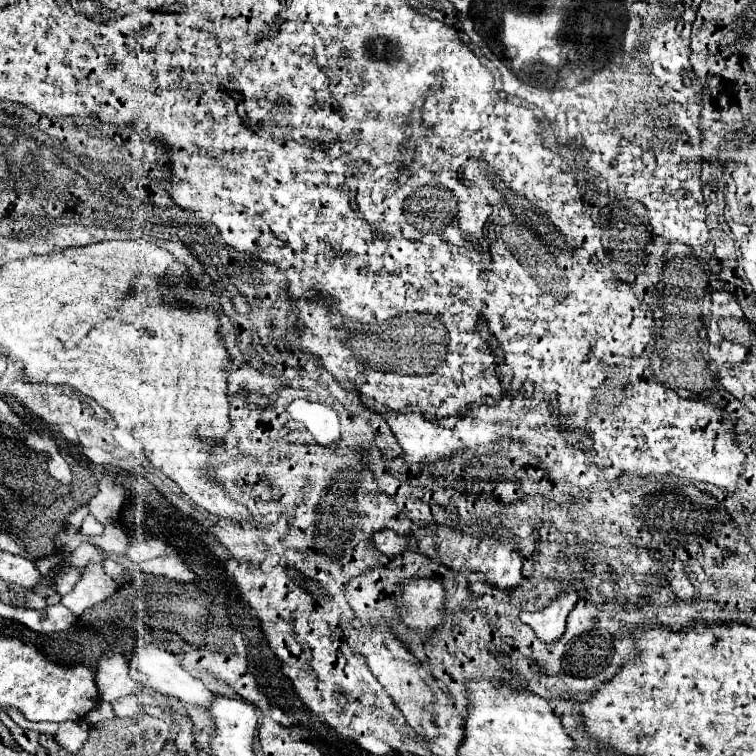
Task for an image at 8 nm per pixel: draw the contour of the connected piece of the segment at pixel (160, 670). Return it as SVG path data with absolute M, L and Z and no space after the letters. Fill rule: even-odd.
M148 643L136 645L136 649L134 649L134 653L132 653L130 661L128 661L128 671L130 671L130 675L134 675L134 673L150 673L150 679L134 679L134 681L138 681L140 685L152 687L152 689L156 689L156 691L160 691L164 695L178 697L178 699L182 699L186 703L200 705L200 707L208 707L208 699L212 699L212 693L208 691L208 687L202 681L198 681L190 673L186 673L180 667L178 659L172 653L160 649L156 645L152 645L152 643L150 645ZM148 651L150 651L150 655L148 655Z

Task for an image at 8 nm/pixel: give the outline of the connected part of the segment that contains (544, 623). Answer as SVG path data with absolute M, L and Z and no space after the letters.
M570 589L570 591L574 591L574 595L562 593L556 599L552 599L544 609L540 609L536 613L528 613L528 611L520 613L520 619L534 629L536 637L542 643L554 643L564 635L566 617L574 609L574 605L578 603L576 589Z

